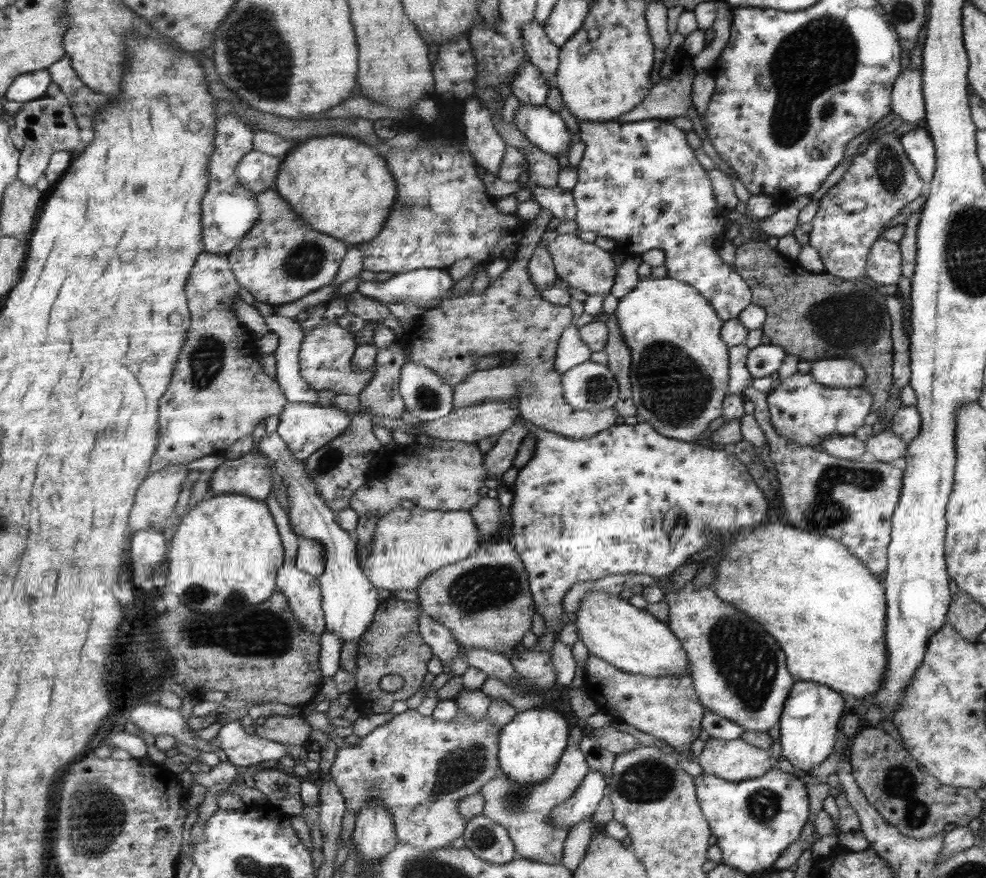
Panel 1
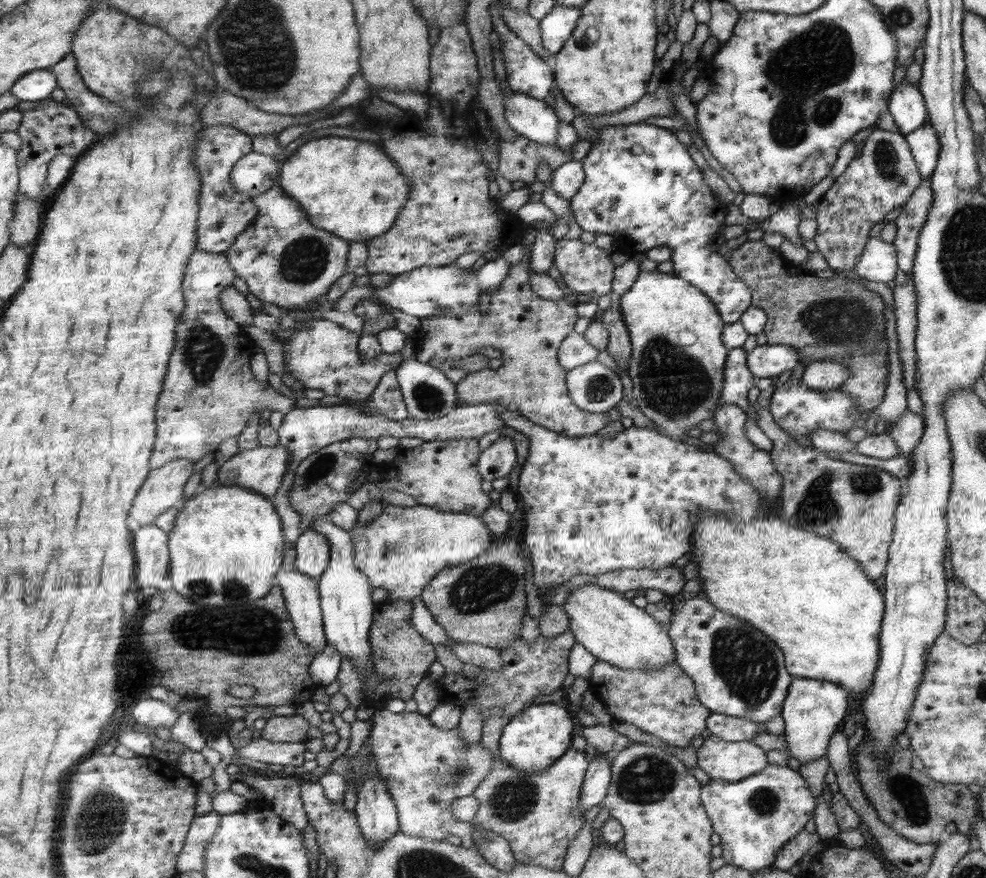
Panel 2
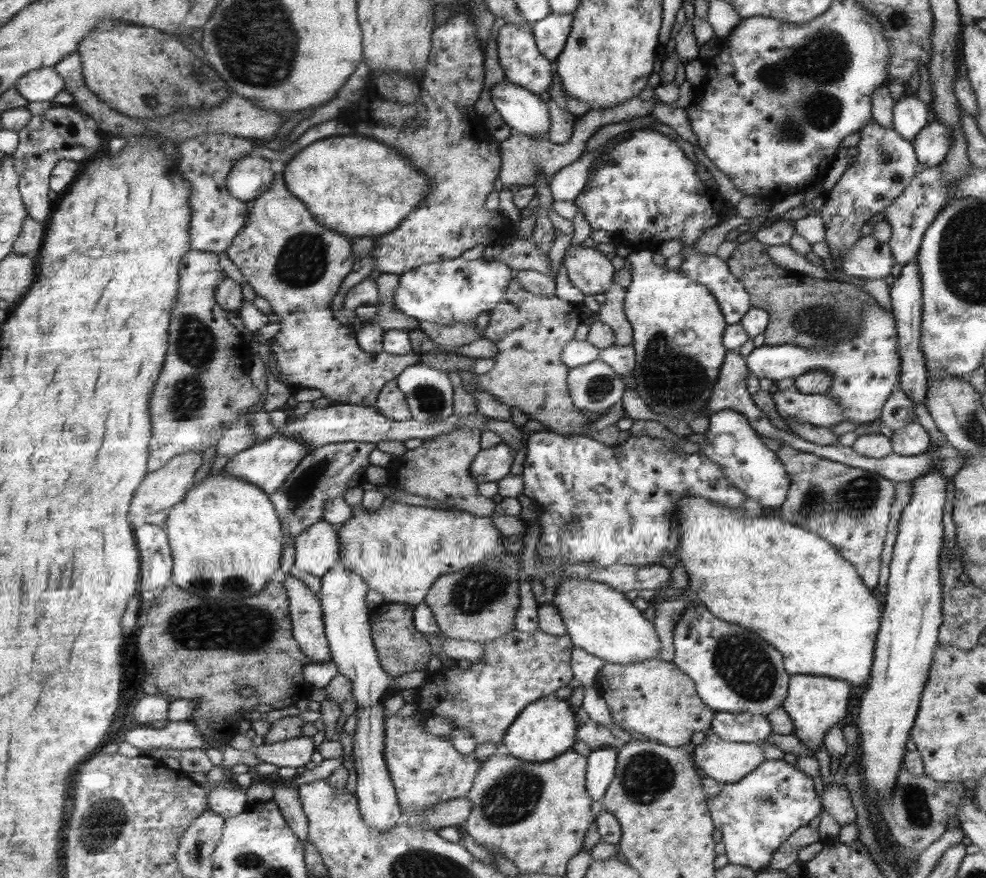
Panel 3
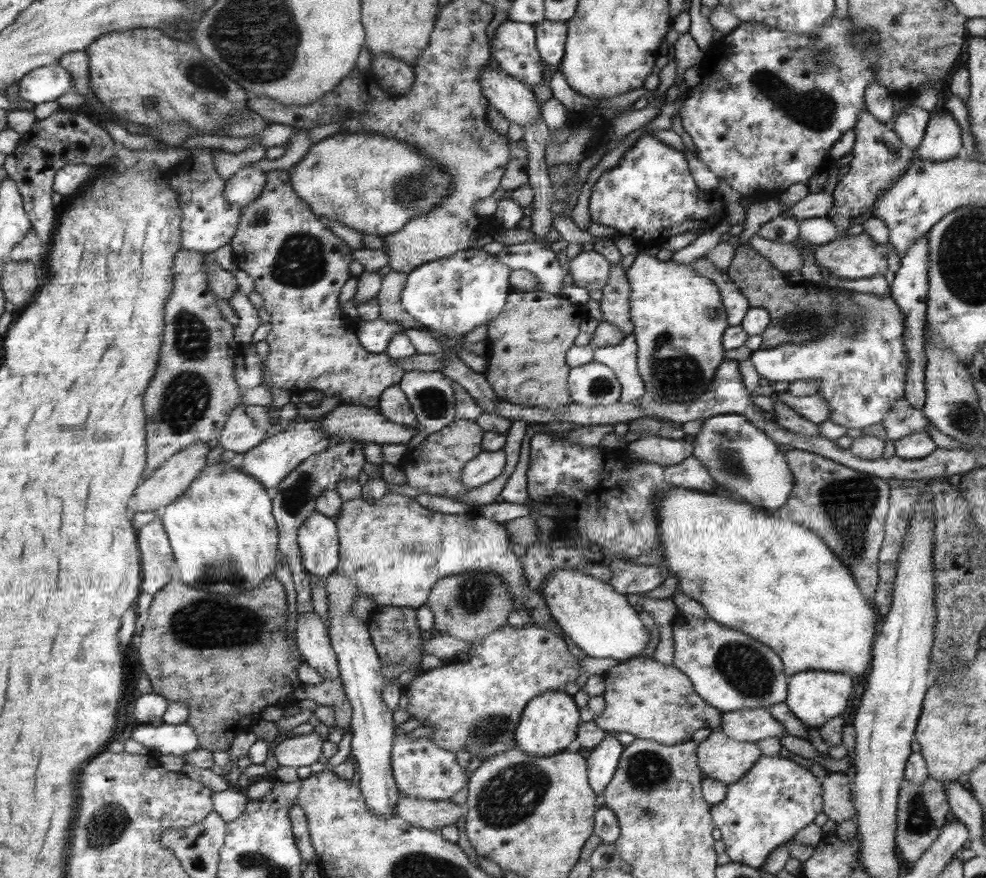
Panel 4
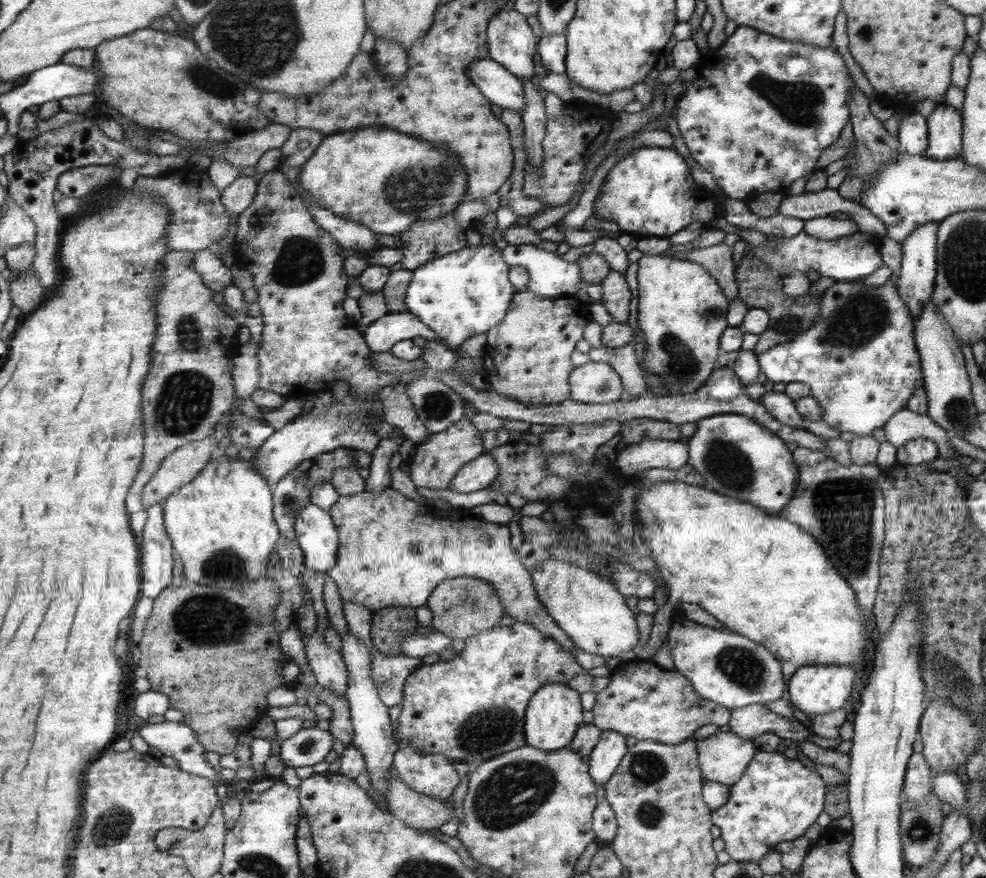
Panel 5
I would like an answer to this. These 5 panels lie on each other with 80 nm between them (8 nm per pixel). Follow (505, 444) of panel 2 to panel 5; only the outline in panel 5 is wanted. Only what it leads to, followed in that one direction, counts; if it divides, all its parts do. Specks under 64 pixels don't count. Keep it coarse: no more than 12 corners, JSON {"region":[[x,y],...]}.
{"region":[[482,453],[457,470],[450,490],[463,494],[492,484],[495,460]]}

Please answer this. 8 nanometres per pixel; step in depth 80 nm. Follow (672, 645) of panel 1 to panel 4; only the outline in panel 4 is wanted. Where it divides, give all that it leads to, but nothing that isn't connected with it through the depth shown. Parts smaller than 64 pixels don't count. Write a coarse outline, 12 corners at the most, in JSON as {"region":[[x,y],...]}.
{"region":[[556,568],[541,596],[591,658],[639,657],[649,631],[626,596]]}

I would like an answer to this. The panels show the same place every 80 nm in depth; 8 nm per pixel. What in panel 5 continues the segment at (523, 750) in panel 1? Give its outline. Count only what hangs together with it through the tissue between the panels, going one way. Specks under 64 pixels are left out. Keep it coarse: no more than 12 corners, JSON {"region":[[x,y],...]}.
{"region":[[546,684],[529,700],[525,744],[565,749],[581,724],[577,692]]}

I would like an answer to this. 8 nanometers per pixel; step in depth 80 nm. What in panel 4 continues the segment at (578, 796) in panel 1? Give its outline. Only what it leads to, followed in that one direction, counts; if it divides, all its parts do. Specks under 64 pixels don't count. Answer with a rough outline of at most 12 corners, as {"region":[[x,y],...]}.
{"region":[[614,733],[590,750],[590,788],[609,784],[623,746]]}

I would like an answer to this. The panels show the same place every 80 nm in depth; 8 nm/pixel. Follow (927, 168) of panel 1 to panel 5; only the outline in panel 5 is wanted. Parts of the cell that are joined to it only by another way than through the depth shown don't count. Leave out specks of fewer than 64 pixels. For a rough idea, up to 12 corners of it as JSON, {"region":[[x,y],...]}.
{"region":[[939,103],[925,122],[931,160],[959,158],[962,115]]}

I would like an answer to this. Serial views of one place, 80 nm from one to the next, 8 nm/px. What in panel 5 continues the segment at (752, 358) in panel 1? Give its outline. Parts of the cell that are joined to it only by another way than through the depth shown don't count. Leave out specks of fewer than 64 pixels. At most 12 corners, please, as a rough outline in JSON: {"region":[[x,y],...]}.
{"region":[[893,281],[834,282],[756,356],[857,437],[925,390]]}

